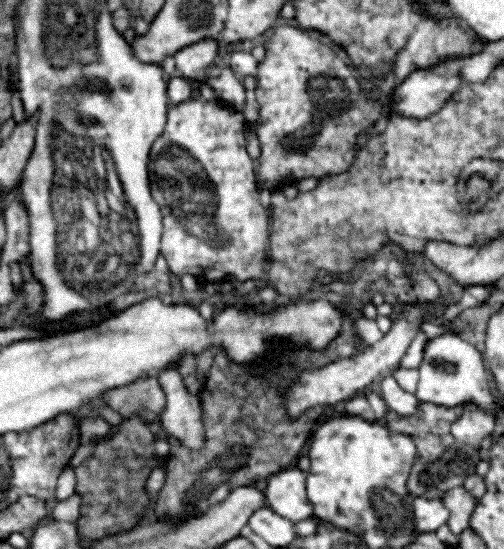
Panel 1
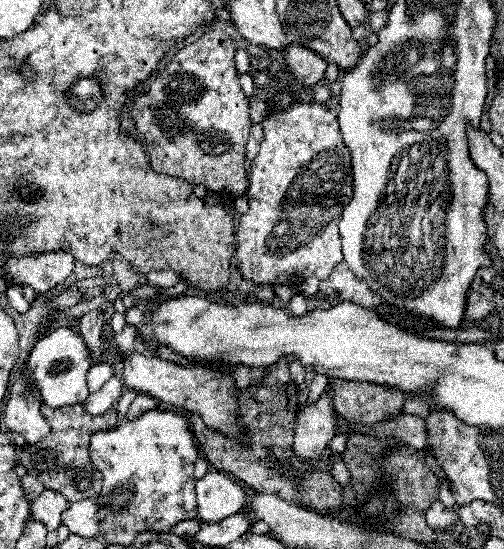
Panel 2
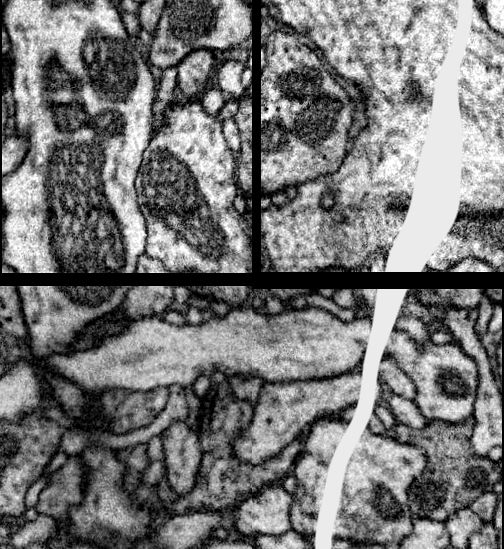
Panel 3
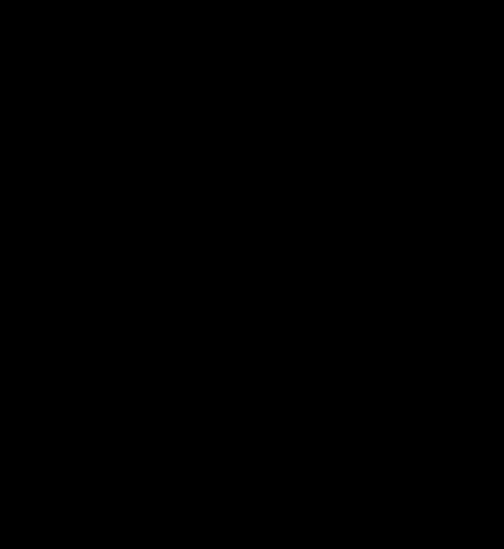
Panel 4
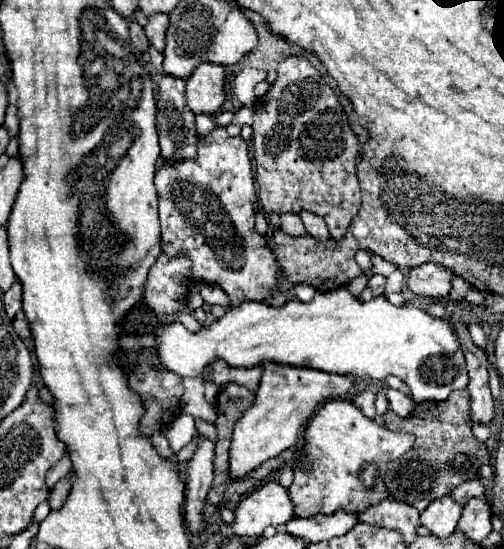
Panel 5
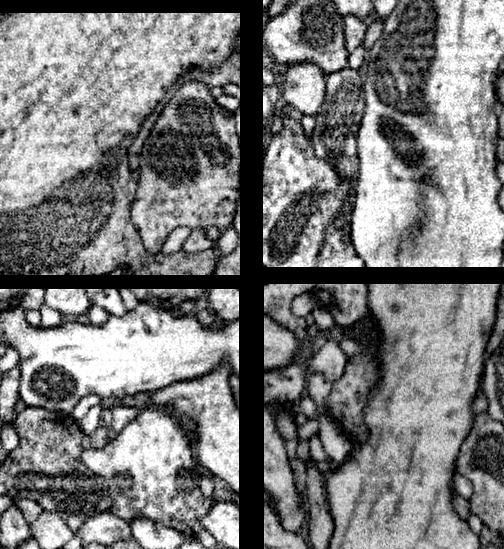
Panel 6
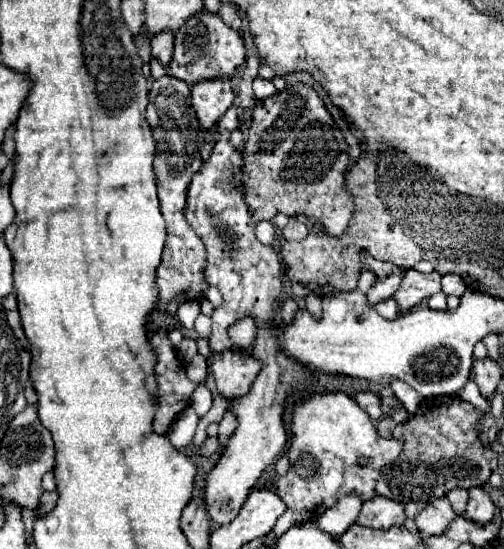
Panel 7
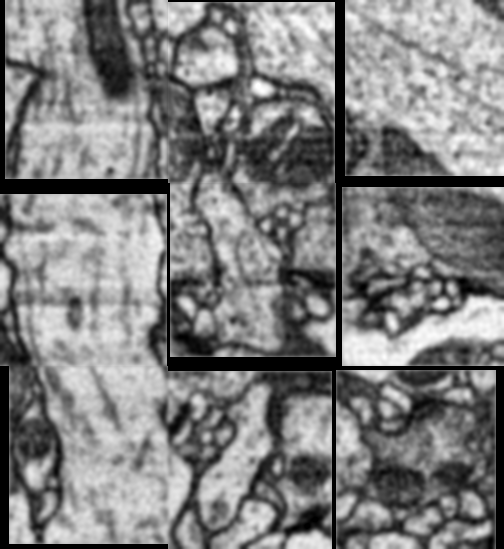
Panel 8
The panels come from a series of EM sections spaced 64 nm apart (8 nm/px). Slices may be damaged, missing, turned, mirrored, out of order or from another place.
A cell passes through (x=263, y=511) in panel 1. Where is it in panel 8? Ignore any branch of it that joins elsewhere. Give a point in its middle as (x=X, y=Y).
(x=341, y=509)

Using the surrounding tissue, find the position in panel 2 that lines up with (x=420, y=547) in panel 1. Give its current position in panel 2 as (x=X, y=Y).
(x=83, y=547)

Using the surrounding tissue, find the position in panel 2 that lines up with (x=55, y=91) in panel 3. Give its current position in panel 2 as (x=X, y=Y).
(x=444, y=94)

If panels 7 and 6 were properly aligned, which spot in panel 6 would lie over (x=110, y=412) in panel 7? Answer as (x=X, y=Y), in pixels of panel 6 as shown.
(x=405, y=421)

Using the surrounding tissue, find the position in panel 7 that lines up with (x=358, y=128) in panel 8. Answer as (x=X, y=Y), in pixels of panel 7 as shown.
(x=350, y=135)

